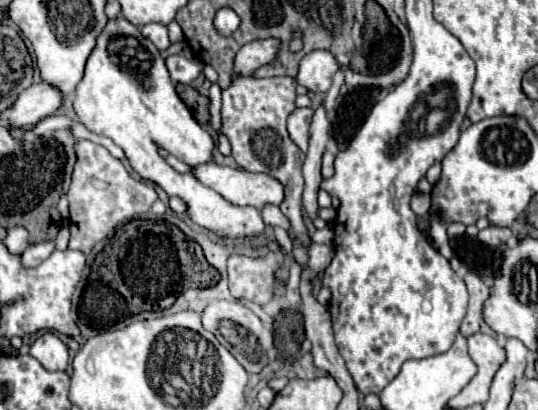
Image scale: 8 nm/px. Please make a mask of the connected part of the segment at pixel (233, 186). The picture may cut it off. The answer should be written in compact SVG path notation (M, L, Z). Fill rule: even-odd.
M158 149L160 157L166 159L168 165L172 165L178 173L190 173L194 175L202 185L214 189L218 195L222 195L226 201L230 201L232 205L252 205L256 209L262 209L266 203L274 203L274 205L280 205L280 201L284 199L284 187L272 179L270 175L264 175L264 173L250 173L250 171L244 171L244 169L232 169L232 167L224 167L224 165L218 165L214 161L210 163L202 163L202 165L196 165L196 167L190 167L186 165L184 161L172 157L170 153L166 153L164 149Z

